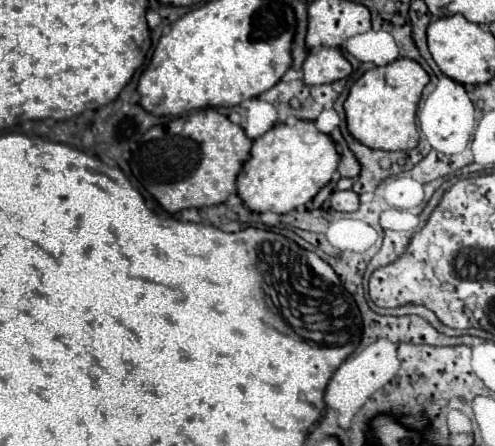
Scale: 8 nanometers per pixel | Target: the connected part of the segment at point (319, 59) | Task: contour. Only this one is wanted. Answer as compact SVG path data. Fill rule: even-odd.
M320 48L320 52L308 54L302 64L304 84L318 86L340 80L352 72L350 62L342 56L340 48Z

